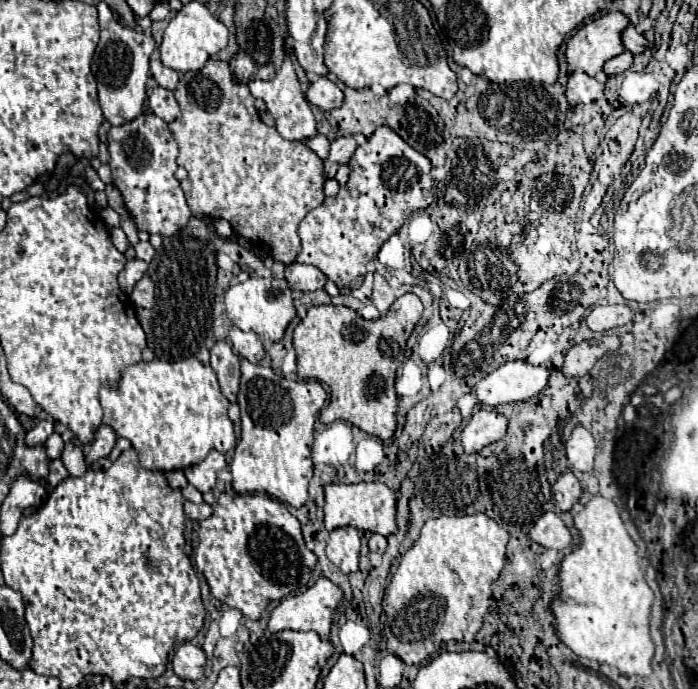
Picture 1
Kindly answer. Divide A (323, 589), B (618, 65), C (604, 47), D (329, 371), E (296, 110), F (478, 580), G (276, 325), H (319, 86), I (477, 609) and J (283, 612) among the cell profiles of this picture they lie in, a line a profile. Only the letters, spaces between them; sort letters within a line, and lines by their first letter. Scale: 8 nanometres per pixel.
A J
B
C
D
E
F I
G
H

